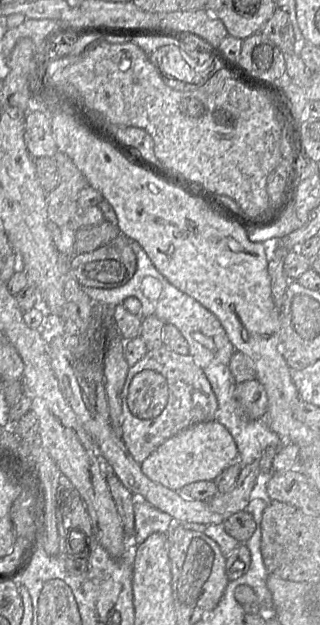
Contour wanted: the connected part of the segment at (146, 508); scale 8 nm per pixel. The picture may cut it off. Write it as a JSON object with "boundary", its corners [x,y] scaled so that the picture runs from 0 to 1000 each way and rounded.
{"boundary":[[[447,798],[419,803],[419,856],[413,872],[438,872],[478,853],[519,853],[534,837],[550,834],[528,822],[513,821]]]}

